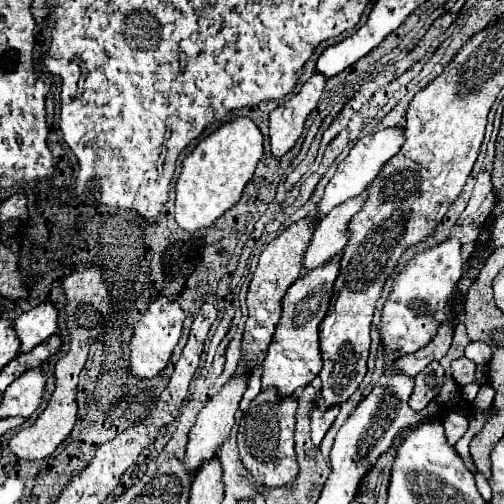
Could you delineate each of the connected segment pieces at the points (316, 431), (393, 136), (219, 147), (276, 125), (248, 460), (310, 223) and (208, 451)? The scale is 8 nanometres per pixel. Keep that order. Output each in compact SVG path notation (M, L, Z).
M339 406L329 408L329 410L321 410L321 408L313 410L313 414L311 414L311 436L313 436L313 444L315 446L321 444L323 436L331 428L331 424L335 422L337 412L339 412Z
M393 126L393 128L385 128L385 130L377 130L367 134L365 138L361 138L349 152L349 156L337 166L335 176L329 180L327 188L325 188L325 196L323 200L317 204L317 216L319 220L325 218L335 206L343 204L345 200L361 194L377 176L377 172L381 172L381 168L385 166L387 160L393 158L393 154L397 154L401 150L401 142L405 142L405 134L403 128Z
M235 118L201 140L191 156L185 158L181 176L177 180L175 220L187 230L195 232L211 226L219 216L233 208L247 182L251 180L257 162L263 156L263 136L249 118Z
M315 72L295 96L291 96L287 102L283 102L279 108L271 112L269 138L271 138L271 154L275 158L285 156L299 140L307 116L321 100L323 86L325 76Z
M259 392L255 400L251 400L249 408L243 410L243 418L239 420L239 454L249 470L249 474L267 488L285 486L297 476L297 456L293 448L293 430L295 430L295 410L297 400L289 396L289 400L277 400L277 392Z
M305 216L299 222L291 224L289 228L283 230L275 240L271 240L265 250L261 252L259 266L253 274L253 282L247 292L247 308L249 308L249 318L245 322L245 332L243 332L243 342L241 342L241 358L249 366L257 366L259 356L267 350L271 336L275 332L277 320L281 316L281 300L287 292L287 288L303 274L301 272L301 256L305 256L305 248L309 246L309 240L313 238L313 228L317 226L317 220L313 216Z
M241 366L241 368L221 386L221 390L203 406L203 410L197 414L197 422L195 422L195 426L193 426L191 432L189 432L189 444L187 444L187 452L185 452L185 466L187 466L191 472L195 472L195 470L201 466L203 460L211 458L211 456L217 452L217 448L225 442L225 438L229 436L229 430L231 430L231 426L233 426L233 414L235 414L235 410L239 408L239 402L241 402L241 398L243 398L243 394L245 394L247 386L249 386L251 374L253 374L253 370L251 370L249 366Z

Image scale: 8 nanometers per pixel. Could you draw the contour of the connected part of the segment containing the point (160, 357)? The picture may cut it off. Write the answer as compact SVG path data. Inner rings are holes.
M159 296L153 304L149 304L147 312L141 316L141 320L135 326L135 334L131 340L131 374L139 380L143 378L155 378L165 366L169 364L169 358L173 354L173 348L177 346L181 338L181 328L185 322L185 312L181 306L165 296Z

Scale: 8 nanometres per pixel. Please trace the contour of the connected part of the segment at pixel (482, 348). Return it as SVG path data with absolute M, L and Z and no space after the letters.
M471 342L465 348L465 356L475 364L487 364L491 360L491 348L485 342Z

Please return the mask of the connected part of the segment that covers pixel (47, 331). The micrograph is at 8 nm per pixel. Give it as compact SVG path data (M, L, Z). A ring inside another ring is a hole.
M43 302L15 320L15 332L21 338L21 352L31 352L37 344L45 342L57 332L59 312L51 302Z

